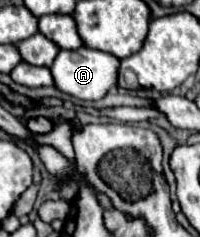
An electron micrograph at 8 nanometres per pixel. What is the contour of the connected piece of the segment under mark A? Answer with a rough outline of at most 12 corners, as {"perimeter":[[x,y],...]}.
{"perimeter":[[91,47],[59,51],[55,87],[95,101],[117,85],[119,59]]}

